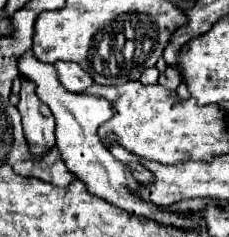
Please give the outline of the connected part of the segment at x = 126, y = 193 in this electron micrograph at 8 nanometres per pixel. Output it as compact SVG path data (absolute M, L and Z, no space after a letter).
M25 52L19 58L19 72L21 76L33 80L37 84L37 96L51 108L55 122L57 122L57 146L61 150L63 162L67 162L67 168L87 184L87 190L123 210L127 210L133 216L143 216L143 218L153 218L153 210L155 206L143 202L143 198L137 194L139 186L135 182L135 178L131 176L131 172L127 170L127 166L123 166L121 162L117 162L111 152L101 144L99 136L97 136L97 128L109 120L113 116L111 112L111 104L105 98L97 98L97 96L87 96L87 94L73 94L69 90L65 90L57 76L55 76L55 68L53 64L43 64L39 62L33 52Z

